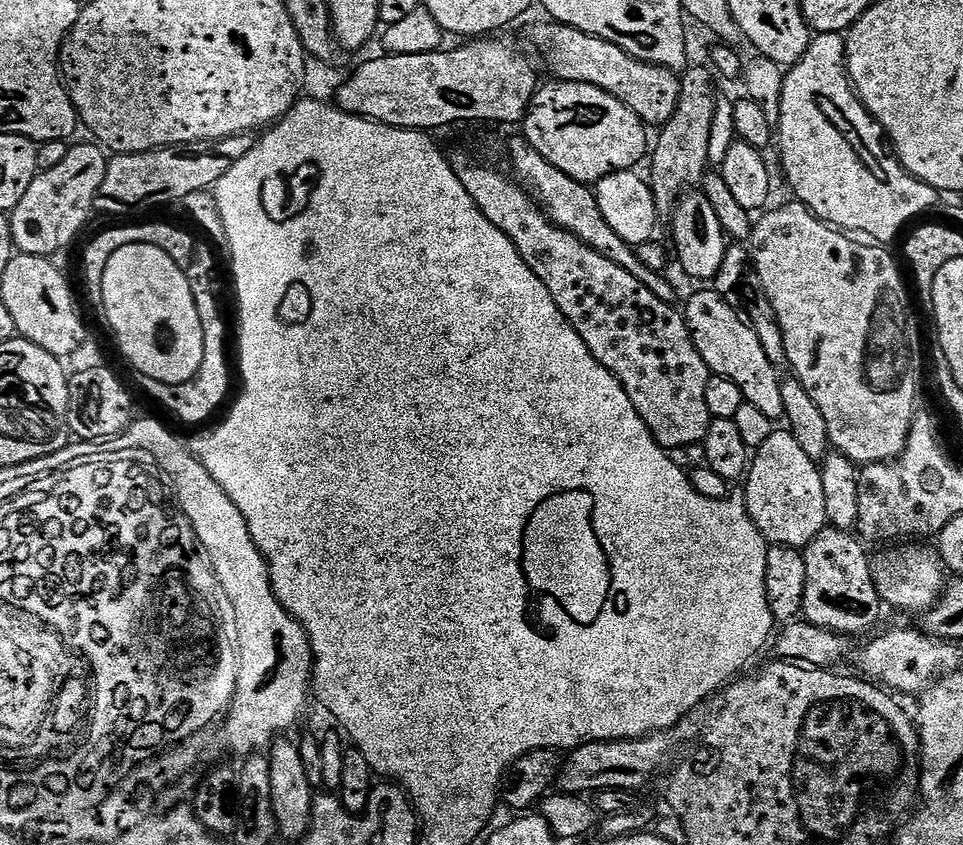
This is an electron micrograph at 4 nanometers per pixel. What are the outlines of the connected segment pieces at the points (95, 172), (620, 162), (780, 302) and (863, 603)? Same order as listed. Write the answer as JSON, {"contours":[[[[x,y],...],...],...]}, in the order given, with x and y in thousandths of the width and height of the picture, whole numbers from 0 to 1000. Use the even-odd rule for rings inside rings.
{"contours":[[[[103,169],[79,170],[72,174],[69,187],[56,196],[56,201],[38,202],[35,215],[31,215],[31,225],[23,230],[23,239],[12,247],[10,259],[12,263],[12,286],[18,299],[26,303],[57,304],[61,293],[66,293],[87,270],[91,254],[97,254],[100,232],[104,228],[106,211],[110,211],[113,186]]],[[[588,95],[572,98],[566,104],[565,101],[558,103],[552,114],[552,124],[548,127],[548,133],[542,143],[542,150],[544,150],[542,161],[548,167],[551,175],[559,178],[559,182],[563,182],[563,187],[567,187],[567,192],[579,196],[579,201],[584,201],[584,206],[596,211],[601,218],[618,220],[621,214],[633,206],[659,200],[660,193],[668,185],[670,188],[674,183],[674,153],[669,143],[663,140],[663,135],[658,135],[658,130],[654,130],[649,123],[642,121],[642,116],[638,116],[638,111],[633,111],[621,102],[613,102],[604,97]]],[[[830,239],[814,241],[811,246],[803,245],[788,257],[789,262],[781,270],[781,314],[787,320],[787,329],[791,329],[791,343],[795,343],[795,353],[800,353],[800,362],[804,362],[804,372],[808,376],[808,386],[812,391],[814,413],[818,425],[817,434],[822,436],[821,444],[837,457],[837,466],[845,471],[849,485],[854,485],[854,495],[858,495],[858,509],[864,520],[863,529],[872,535],[890,551],[899,549],[921,549],[934,542],[943,522],[947,495],[952,486],[951,479],[951,436],[947,432],[947,388],[939,383],[939,331],[935,328],[935,317],[930,308],[921,298],[921,292],[911,291],[906,286],[894,286],[873,271],[856,264]]],[[[858,622],[833,650],[837,665],[833,729],[838,737],[888,755],[892,748],[901,748],[913,736],[916,711],[908,693],[903,653],[896,646],[884,628]]]]}

